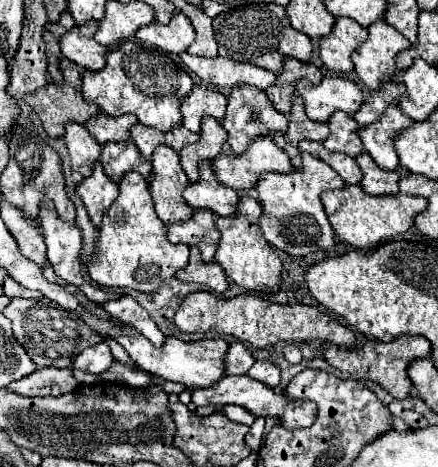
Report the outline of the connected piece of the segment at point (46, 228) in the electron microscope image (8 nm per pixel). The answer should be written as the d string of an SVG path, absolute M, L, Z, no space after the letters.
M43 200L43 208L41 208L41 232L43 232L43 238L45 238L45 244L47 244L47 258L55 270L55 274L59 278L63 278L65 282L77 286L95 304L105 304L109 300L115 298L113 292L105 292L105 290L100 289L97 285L91 285L81 274L81 262L79 262L79 252L81 252L81 230L77 226L69 226L65 224L55 208L53 208L53 202L49 200Z

